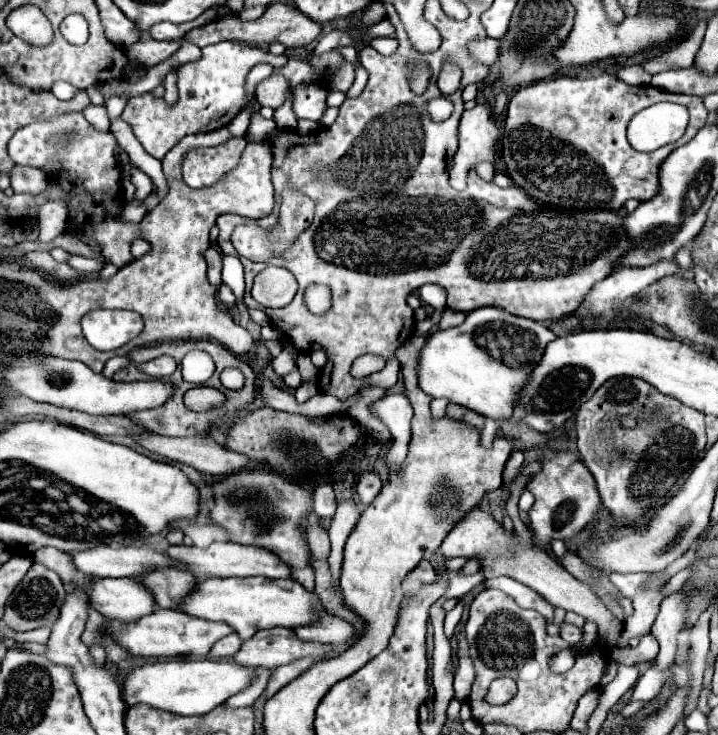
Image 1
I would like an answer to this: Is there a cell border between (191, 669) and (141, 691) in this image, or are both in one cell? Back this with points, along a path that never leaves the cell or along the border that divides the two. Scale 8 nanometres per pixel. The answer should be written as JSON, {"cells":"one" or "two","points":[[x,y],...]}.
{"cells":"one","points":[[167,689]]}

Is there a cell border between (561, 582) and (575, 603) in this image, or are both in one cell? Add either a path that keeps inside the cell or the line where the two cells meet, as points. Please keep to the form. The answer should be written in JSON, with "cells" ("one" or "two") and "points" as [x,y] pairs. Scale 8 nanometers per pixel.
{"cells":"one","points":[[571,593]]}

